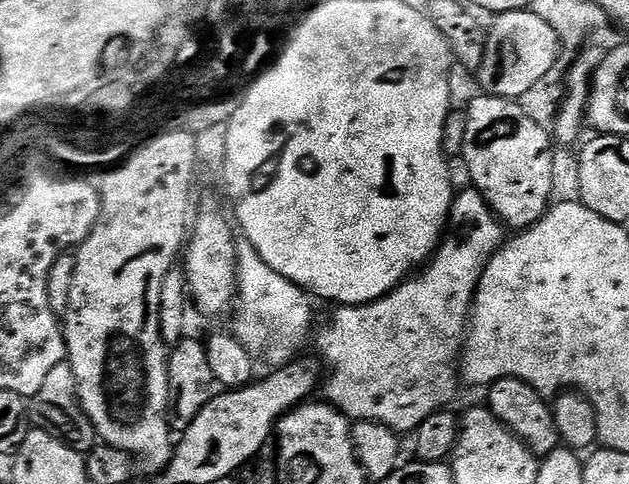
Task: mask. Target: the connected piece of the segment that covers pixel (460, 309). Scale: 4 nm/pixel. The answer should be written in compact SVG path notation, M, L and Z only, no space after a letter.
M474 187L459 189L455 194L454 201L451 202L451 214L447 216L447 227L439 242L439 248L435 251L435 256L423 266L422 270L407 278L402 285L399 285L391 293L386 293L381 299L370 301L368 305L344 305L334 310L335 314L331 317L331 325L327 325L319 333L315 345L319 348L318 356L331 368L331 374L327 373L325 377L325 387L327 383L326 400L334 405L340 413L347 414L348 418L355 421L376 421L385 427L395 430L400 435L414 434L419 428L419 424L429 415L440 412L443 405L455 393L455 377L457 381L457 362L461 356L461 350L465 340L465 334L469 328L469 318L471 316L471 303L475 300L475 292L479 286L481 275L493 259L493 255L505 244L505 226L496 216L494 211L487 205L485 198L480 195Z

